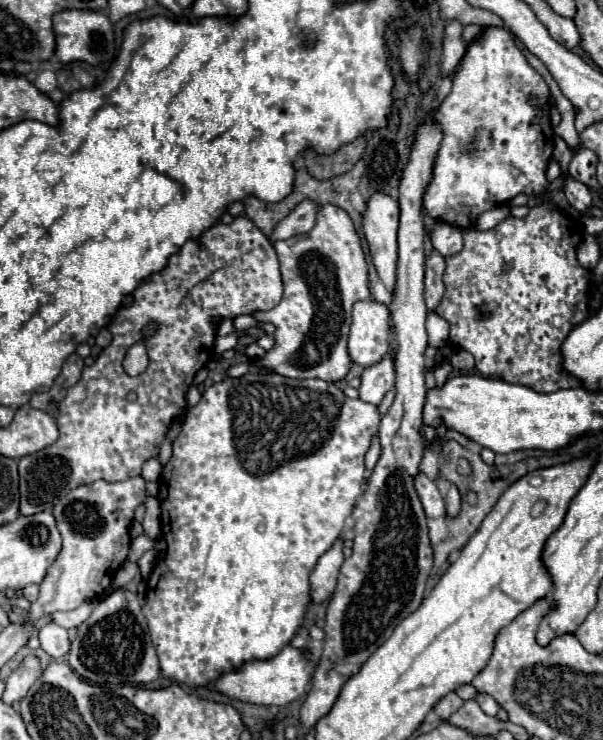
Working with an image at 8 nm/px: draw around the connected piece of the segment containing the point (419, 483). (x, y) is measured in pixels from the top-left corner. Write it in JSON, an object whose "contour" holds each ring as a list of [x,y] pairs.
{"contour":[[[424,473],[416,475],[414,485],[416,485],[418,497],[420,497],[422,505],[424,505],[426,517],[428,519],[432,519],[432,517],[444,517],[446,515],[446,505],[444,505],[444,497],[442,497],[438,485],[434,481],[430,481]]]}

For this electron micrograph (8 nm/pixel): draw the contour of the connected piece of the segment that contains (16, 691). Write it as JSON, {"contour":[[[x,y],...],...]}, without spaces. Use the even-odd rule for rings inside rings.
{"contour":[[[26,657],[24,665],[20,669],[16,669],[8,679],[6,679],[6,691],[2,695],[2,701],[6,705],[12,705],[14,701],[20,701],[26,697],[28,689],[32,687],[32,683],[38,679],[40,673],[40,661],[38,657]]]}

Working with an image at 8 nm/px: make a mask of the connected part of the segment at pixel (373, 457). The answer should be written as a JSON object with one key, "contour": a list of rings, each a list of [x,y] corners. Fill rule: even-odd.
{"contour":[[[374,437],[370,449],[368,449],[366,457],[364,457],[364,465],[366,465],[366,469],[372,469],[372,467],[376,465],[378,457],[380,457],[380,441],[378,441],[378,437]]]}

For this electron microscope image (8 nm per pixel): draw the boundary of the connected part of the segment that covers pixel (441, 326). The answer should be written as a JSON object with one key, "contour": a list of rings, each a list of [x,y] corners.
{"contour":[[[434,311],[426,315],[426,331],[428,331],[428,345],[430,347],[438,347],[440,349],[440,347],[444,347],[448,343],[450,325],[448,325],[448,321],[444,321]]]}

